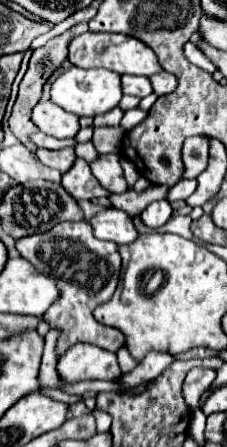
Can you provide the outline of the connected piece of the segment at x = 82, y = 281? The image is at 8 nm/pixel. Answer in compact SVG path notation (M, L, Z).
M82 220L82 222L62 222L48 232L18 238L16 250L20 252L22 258L32 262L38 272L54 278L60 290L58 300L44 314L44 320L50 326L58 326L62 330L56 344L58 356L62 356L70 346L78 342L94 344L110 352L118 352L126 344L126 338L122 336L122 332L118 332L116 328L102 326L100 322L94 322L94 316L92 316L94 306L108 302L108 298L114 294L118 286L122 262L120 262L116 242L94 238L92 226L86 220Z

